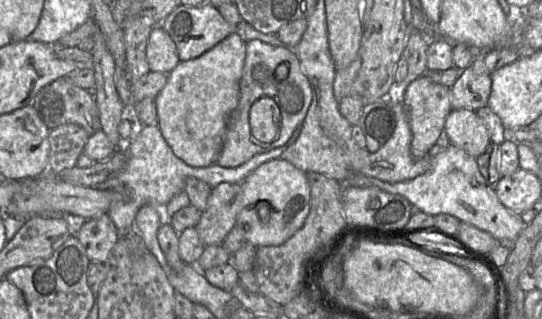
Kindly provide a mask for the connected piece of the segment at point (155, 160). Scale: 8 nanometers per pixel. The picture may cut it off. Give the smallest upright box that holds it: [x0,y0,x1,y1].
[89,120,302,233]

